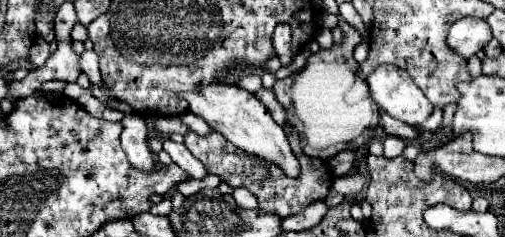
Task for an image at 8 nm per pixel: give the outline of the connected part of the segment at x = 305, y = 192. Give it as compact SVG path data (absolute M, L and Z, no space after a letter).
M261 88L261 90L255 92L255 96L269 108L271 116L277 118L279 124L285 124L285 134L287 134L287 138L289 138L289 144L291 144L291 148L293 148L297 160L301 162L301 174L299 174L297 178L289 178L279 166L275 166L275 164L269 164L269 166L267 166L263 158L251 156L251 154L239 150L237 146L231 146L231 142L227 142L219 132L211 132L211 134L207 134L207 136L199 136L199 134L195 134L193 130L189 130L189 132L183 136L183 138L185 138L183 144L189 148L189 152L191 152L195 158L199 158L199 160L205 164L205 168L207 168L209 174L219 176L223 182L227 182L227 184L233 186L233 188L237 188L237 186L247 188L249 192L253 192L253 194L257 196L257 200L259 200L259 210L273 212L273 214L285 218L285 216L291 216L291 214L301 212L303 208L307 208L307 206L313 204L313 202L325 200L325 196L327 196L327 192L329 192L329 188L331 188L331 184L333 184L333 174L331 174L327 162L323 162L321 158L313 158L313 156L303 154L303 150L301 150L301 136L299 136L299 132L297 132L293 126L287 124L287 112L285 112L285 108L277 102L275 92L273 92L271 88Z

